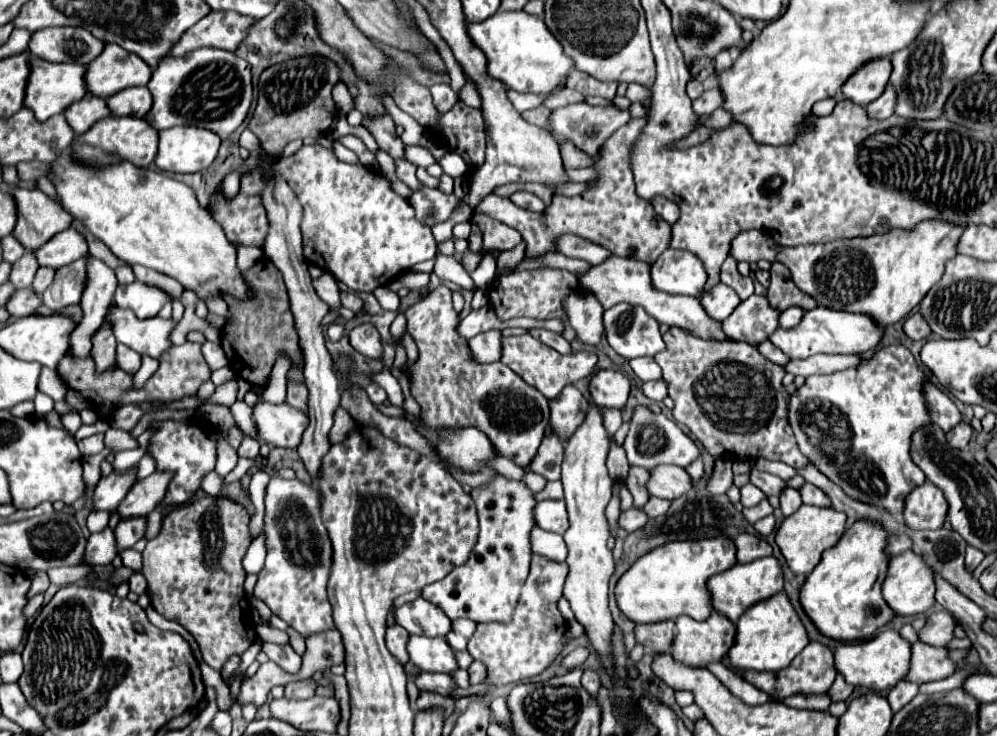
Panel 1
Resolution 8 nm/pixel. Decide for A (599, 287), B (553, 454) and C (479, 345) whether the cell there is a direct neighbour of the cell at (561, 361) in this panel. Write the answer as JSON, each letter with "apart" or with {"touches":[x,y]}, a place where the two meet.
{"A":"apart","B":"apart","C":{"touches":[501,348]}}

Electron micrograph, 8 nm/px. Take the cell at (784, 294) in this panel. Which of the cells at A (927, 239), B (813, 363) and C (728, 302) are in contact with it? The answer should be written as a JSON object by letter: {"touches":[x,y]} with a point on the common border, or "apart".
{"A":{"touches":[794,282]},"B":"apart","C":"apart"}

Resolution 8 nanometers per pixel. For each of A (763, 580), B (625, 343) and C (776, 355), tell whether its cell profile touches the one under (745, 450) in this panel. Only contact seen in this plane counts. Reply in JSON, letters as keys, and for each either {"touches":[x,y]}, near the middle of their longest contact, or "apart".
{"A":"apart","B":{"touches":[664,343]},"C":{"touches":[767,359]}}

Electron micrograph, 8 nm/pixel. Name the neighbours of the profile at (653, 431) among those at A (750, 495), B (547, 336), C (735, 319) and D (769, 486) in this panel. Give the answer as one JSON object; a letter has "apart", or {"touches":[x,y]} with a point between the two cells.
{"A":"apart","B":"apart","C":"apart","D":"apart"}

